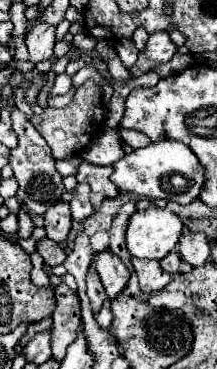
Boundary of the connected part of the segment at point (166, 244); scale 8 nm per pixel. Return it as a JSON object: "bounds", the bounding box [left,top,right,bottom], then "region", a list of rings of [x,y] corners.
{"bounds":[125,207,183,261],"region":[[[149,207],[129,217],[125,245],[133,257],[159,261],[177,247],[181,229],[183,223],[173,211]]]}

